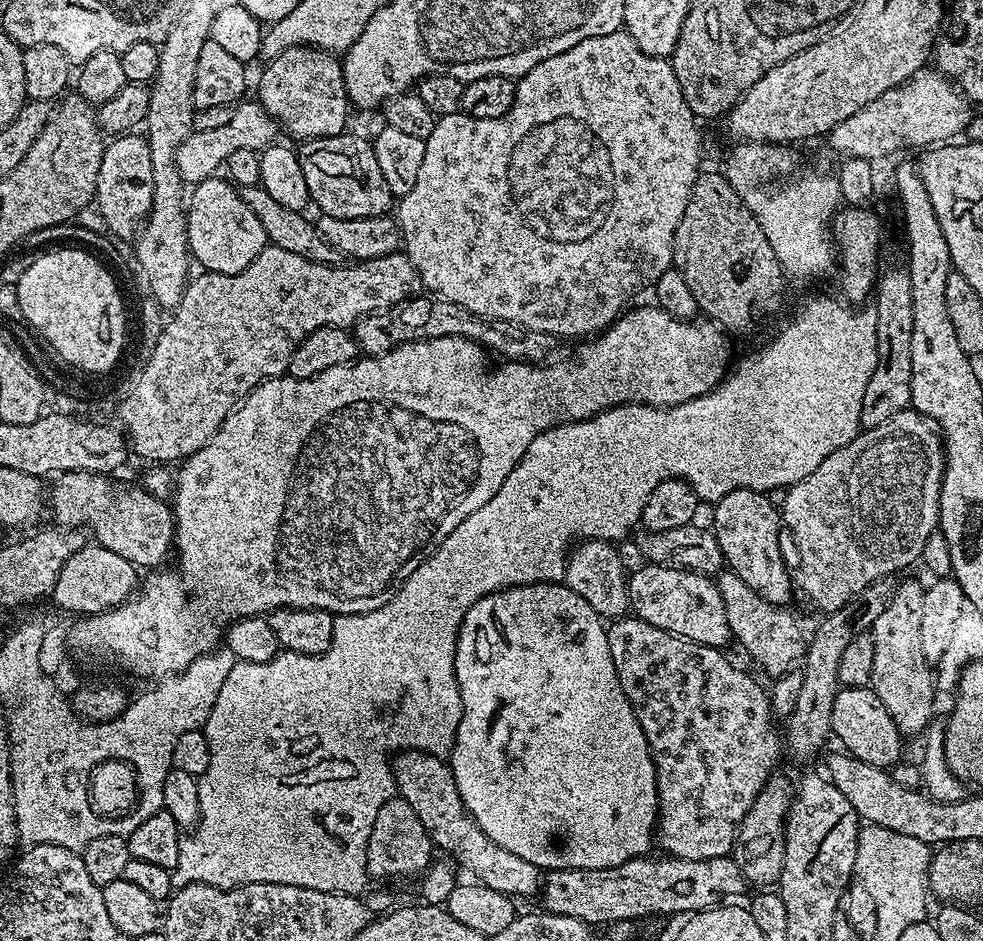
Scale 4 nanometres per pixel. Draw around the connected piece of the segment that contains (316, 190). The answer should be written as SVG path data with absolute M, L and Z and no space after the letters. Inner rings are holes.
M348 135L305 140L296 148L296 157L302 166L302 175L306 178L309 201L313 205L317 204L323 215L334 218L374 218L389 215L394 208L394 197L390 186L386 186L386 177L383 176L382 169L378 167L378 154L373 141Z

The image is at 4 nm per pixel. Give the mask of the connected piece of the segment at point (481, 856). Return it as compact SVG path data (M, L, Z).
M401 750L395 753L392 760L392 777L396 780L399 799L410 802L414 814L426 826L426 834L433 845L440 848L457 865L461 864L469 872L471 879L477 884L490 886L490 890L498 890L498 894L506 894L513 898L520 896L535 897L542 887L542 870L534 866L534 862L526 862L526 858L518 858L518 854L510 854L510 850L498 846L491 838L486 838L474 818L466 810L462 802L462 794L458 792L458 782L454 782L452 765L447 759L439 760L428 750Z

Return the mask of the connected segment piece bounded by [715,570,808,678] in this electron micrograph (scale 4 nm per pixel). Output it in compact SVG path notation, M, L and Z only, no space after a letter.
M724 570L715 577L716 588L722 594L722 606L726 606L726 622L730 626L735 643L740 643L742 647L748 651L748 656L760 668L765 668L772 675L772 678L783 678L789 672L799 669L803 665L804 656L807 652L807 637L804 636L800 624L796 621L796 616L792 612L787 612L787 607L779 604L771 604L766 602L766 598L762 598L754 590L750 588L738 576L730 570Z

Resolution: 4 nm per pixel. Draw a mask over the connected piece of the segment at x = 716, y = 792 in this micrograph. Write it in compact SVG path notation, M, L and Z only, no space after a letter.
M625 614L613 619L607 625L608 641L610 642L610 658L614 658L614 670L622 682L622 690L634 710L642 726L642 732L646 734L648 746L652 749L652 761L656 764L656 785L658 786L658 798L660 810L658 813L658 844L664 847L663 851L670 856L677 856L683 860L709 860L719 856L727 856L733 851L736 832L740 828L744 815L748 813L752 803L758 798L758 794L764 789L773 775L772 767L782 752L782 736L772 729L774 717L770 703L769 693L752 676L747 676L740 668L735 668L723 655L721 649L711 648L705 644L699 644L693 640L687 640L681 636L670 634L666 630L658 630L658 626L650 626L650 622L642 622L638 617Z

